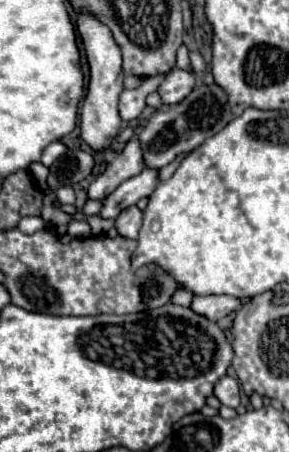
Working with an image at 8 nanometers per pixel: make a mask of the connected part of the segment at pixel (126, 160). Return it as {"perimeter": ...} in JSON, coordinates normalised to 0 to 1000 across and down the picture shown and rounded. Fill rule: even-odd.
{"perimeter":[[[457,303],[436,316],[429,334],[388,361],[374,361],[367,378],[311,409],[304,436],[311,440],[367,440],[415,405],[478,387],[491,374],[498,374],[498,352],[491,352],[484,312],[478,312],[478,303]]]}

